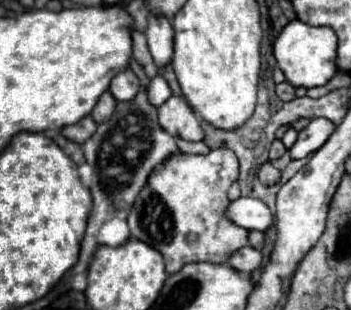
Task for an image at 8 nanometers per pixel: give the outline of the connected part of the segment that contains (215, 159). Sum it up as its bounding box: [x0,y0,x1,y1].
[128,148,248,274]

